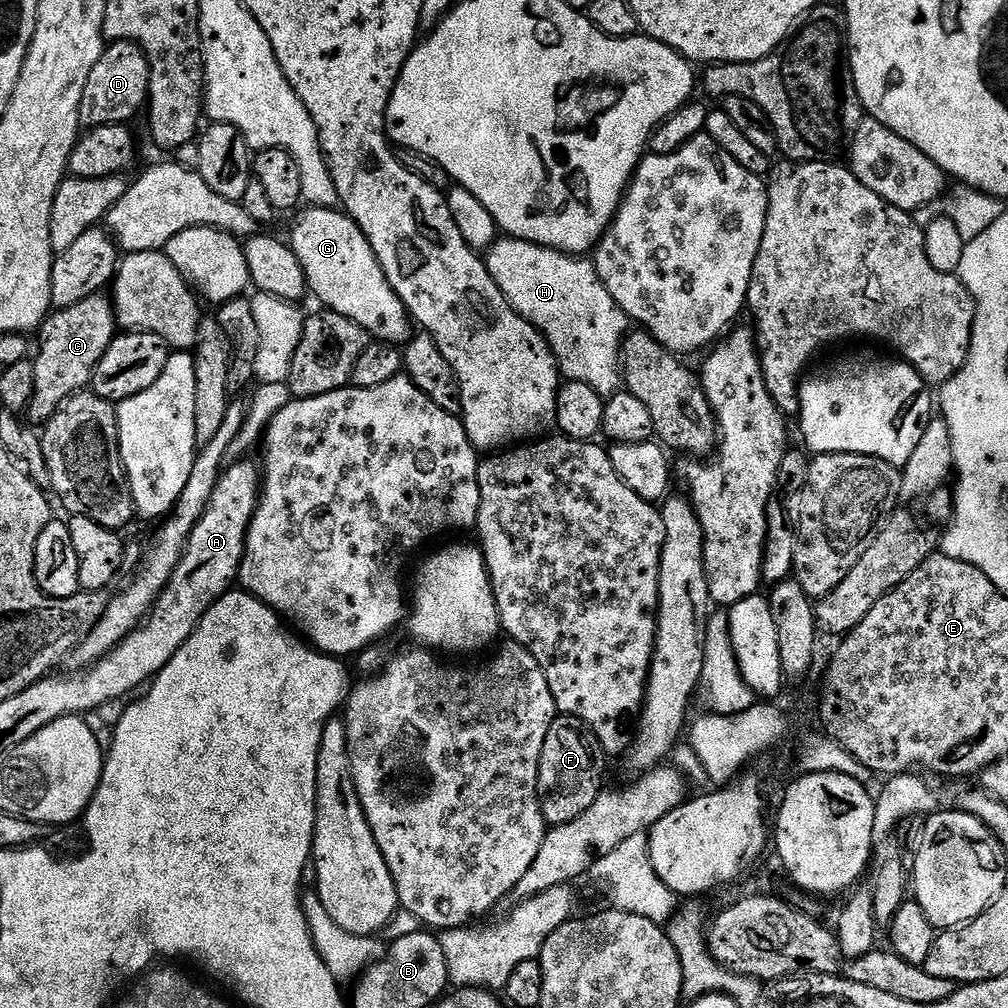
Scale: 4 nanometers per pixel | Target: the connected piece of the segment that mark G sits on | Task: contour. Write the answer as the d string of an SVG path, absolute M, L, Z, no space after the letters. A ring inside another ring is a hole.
M308 206L300 214L300 221L292 228L290 247L302 262L309 293L316 295L327 311L358 322L369 337L385 344L403 345L413 335L414 324L402 298L390 286L366 234L343 210Z

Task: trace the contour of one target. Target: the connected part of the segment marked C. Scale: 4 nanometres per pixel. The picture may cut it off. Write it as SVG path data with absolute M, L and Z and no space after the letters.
M97 294L69 308L53 311L38 329L40 349L37 352L35 349L32 360L34 394L26 409L27 419L33 425L43 425L69 396L85 391L92 383L92 371L102 362L102 354L106 354L117 335L116 310L107 295Z

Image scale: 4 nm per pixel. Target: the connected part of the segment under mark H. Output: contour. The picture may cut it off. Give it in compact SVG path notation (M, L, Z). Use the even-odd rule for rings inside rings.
M500 238L488 249L486 263L512 309L547 338L565 381L586 382L590 390L598 390L605 398L621 387L622 349L630 321L610 298L591 259L540 248L525 240Z

